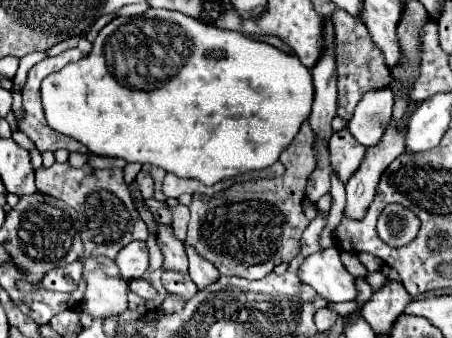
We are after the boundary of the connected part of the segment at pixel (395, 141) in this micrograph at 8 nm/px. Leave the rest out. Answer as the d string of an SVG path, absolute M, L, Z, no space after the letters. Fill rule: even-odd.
M394 125L386 131L384 139L376 145L366 149L364 163L360 171L350 179L346 185L346 209L344 217L348 219L362 219L374 201L378 181L386 167L404 151L404 131L396 131Z

